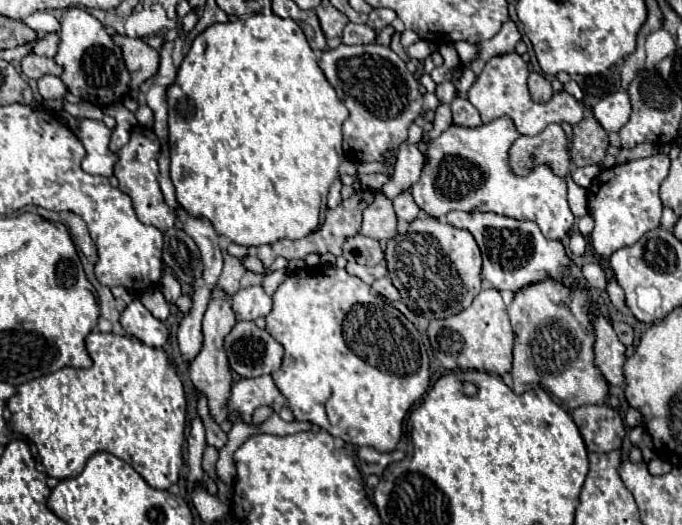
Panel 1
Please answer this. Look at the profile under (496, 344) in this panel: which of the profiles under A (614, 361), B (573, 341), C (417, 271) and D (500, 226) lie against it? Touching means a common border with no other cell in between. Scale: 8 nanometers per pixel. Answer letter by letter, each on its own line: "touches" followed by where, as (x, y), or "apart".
A: apart
B: touches (509, 320)
C: touches (460, 311)
D: touches (496, 288)

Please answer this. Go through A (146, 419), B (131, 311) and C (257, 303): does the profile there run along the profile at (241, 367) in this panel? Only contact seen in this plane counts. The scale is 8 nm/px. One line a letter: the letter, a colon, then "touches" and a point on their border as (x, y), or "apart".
A: apart
B: apart
C: touches (246, 320)

